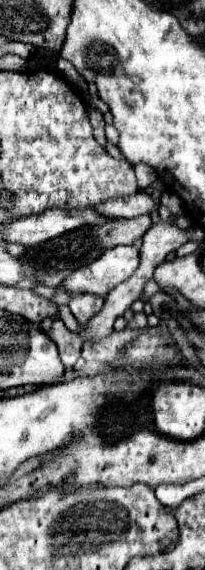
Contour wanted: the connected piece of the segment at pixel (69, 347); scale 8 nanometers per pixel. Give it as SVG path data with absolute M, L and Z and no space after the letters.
M55 319L51 329L49 329L49 337L55 341L57 349L59 349L59 355L61 355L61 361L65 367L73 367L75 361L79 359L81 355L81 345L83 345L83 339L77 335L77 333L71 333L61 319Z

